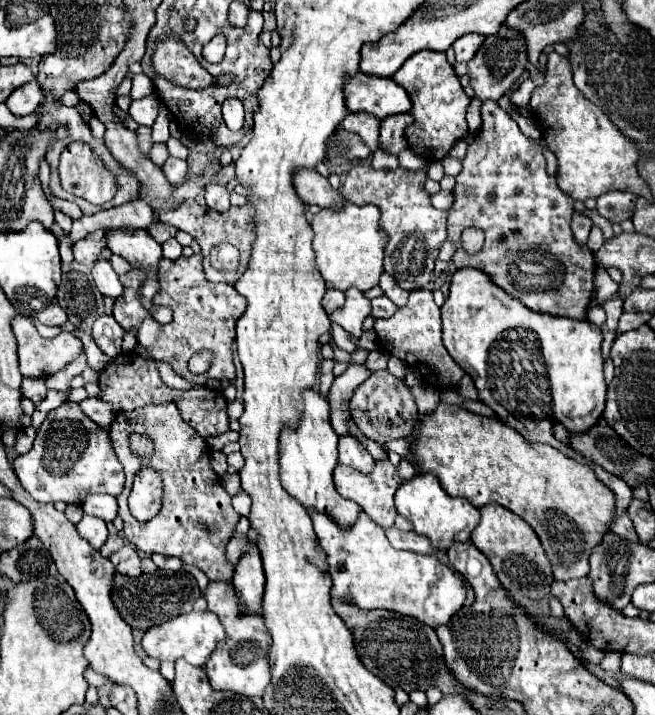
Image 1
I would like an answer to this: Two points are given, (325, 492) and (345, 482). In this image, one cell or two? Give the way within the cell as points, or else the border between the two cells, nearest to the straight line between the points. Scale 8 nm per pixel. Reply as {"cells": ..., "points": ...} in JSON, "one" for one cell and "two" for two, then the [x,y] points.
{"cells":"two","points":[[339,463],[333,473],[336,490],[340,493],[340,496],[357,502],[363,508],[363,511]]}

